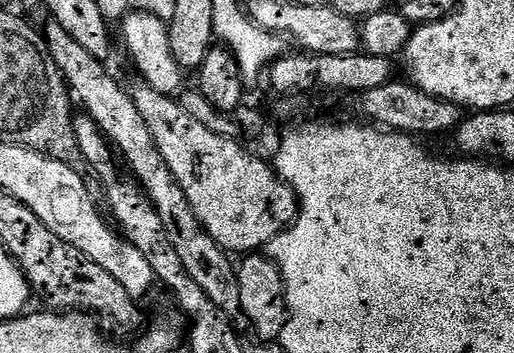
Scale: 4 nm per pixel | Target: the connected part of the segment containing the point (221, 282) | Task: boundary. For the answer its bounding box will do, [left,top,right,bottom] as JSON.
[42,21,240,316]

